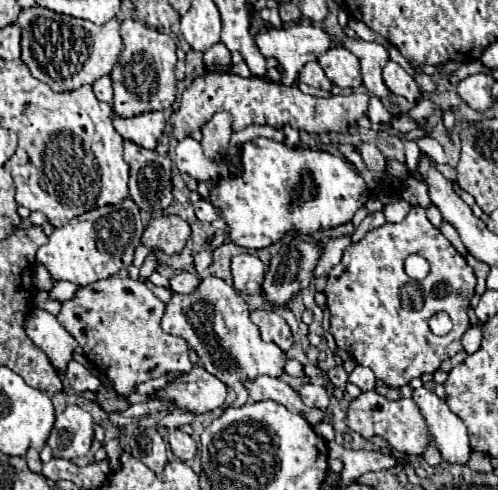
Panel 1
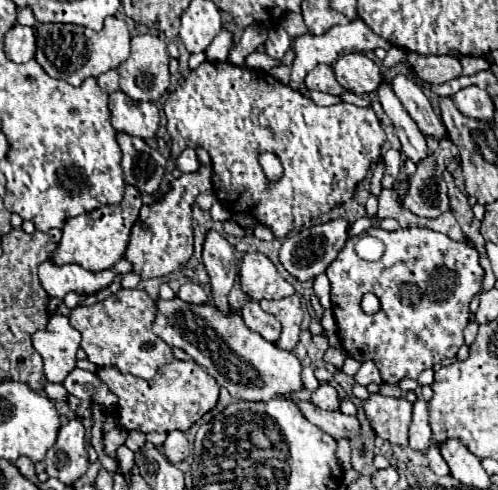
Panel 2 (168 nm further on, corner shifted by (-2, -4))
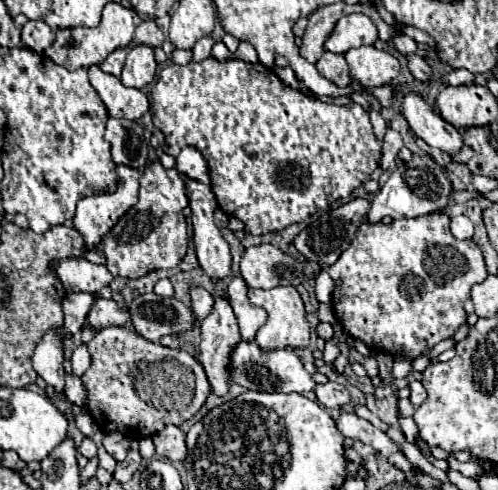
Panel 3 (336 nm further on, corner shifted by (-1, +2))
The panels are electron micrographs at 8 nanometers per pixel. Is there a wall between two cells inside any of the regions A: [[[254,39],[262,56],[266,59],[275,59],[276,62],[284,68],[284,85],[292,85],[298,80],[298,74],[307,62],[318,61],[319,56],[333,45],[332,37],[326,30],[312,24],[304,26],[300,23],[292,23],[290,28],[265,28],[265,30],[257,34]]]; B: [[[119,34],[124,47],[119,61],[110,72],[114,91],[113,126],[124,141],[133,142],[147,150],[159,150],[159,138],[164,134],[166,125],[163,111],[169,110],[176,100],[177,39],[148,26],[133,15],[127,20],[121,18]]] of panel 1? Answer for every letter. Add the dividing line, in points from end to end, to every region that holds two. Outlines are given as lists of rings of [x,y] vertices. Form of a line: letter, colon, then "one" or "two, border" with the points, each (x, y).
A: one
B: two, border (162, 111), (147, 111), (127, 118), (114, 115)

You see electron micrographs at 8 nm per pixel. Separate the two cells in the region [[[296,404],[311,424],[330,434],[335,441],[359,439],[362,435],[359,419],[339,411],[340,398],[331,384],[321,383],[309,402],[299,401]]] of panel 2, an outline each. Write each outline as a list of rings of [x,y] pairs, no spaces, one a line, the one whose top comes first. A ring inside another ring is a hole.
[[[321,383],[317,390],[312,393],[311,403],[323,410],[335,411],[339,410],[340,398],[337,390],[328,383]]]
[[[299,401],[296,404],[299,405],[303,416],[311,424],[315,424],[323,432],[330,434],[335,441],[359,439],[360,435],[362,435],[362,428],[356,416],[347,416],[347,414],[343,414],[339,410],[323,410],[311,403],[311,401]]]

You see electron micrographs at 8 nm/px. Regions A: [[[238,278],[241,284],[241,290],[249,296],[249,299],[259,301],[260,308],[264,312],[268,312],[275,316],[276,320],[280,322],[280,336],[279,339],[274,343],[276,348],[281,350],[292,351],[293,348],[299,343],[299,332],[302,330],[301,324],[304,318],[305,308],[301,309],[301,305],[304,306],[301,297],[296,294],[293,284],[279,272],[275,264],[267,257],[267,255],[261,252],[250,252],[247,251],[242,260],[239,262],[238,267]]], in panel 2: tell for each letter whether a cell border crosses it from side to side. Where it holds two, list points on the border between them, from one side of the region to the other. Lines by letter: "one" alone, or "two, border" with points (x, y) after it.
A: two, border (295, 294), (293, 293), (278, 299), (263, 298), (259, 301)

